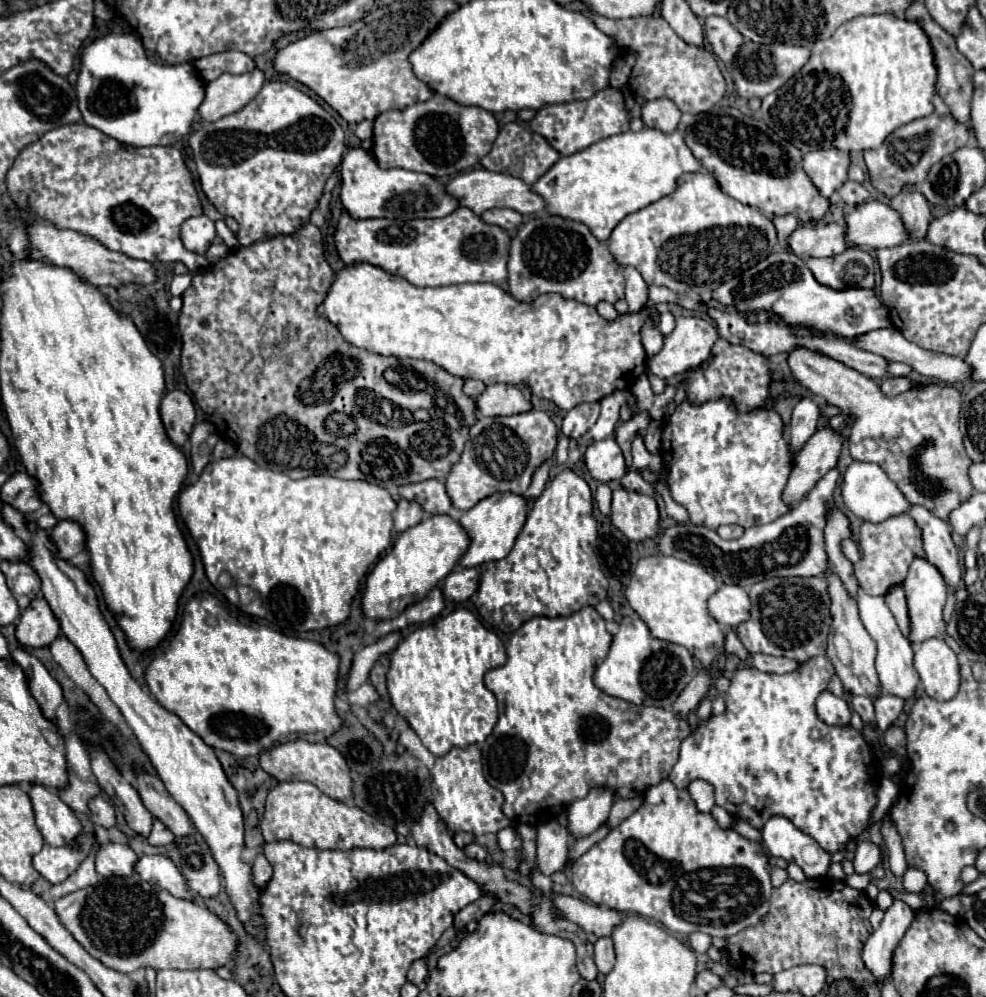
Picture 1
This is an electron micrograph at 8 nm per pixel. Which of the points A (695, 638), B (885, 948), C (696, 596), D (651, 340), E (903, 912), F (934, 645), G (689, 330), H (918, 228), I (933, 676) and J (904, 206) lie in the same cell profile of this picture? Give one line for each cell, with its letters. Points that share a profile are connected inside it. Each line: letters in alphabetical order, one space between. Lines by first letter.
A C
B E
D
F I
G
H J

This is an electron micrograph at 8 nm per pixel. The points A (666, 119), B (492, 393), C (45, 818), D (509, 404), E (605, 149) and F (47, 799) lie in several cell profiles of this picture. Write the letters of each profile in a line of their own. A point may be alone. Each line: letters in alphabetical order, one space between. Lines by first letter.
A
B D
C F
E

